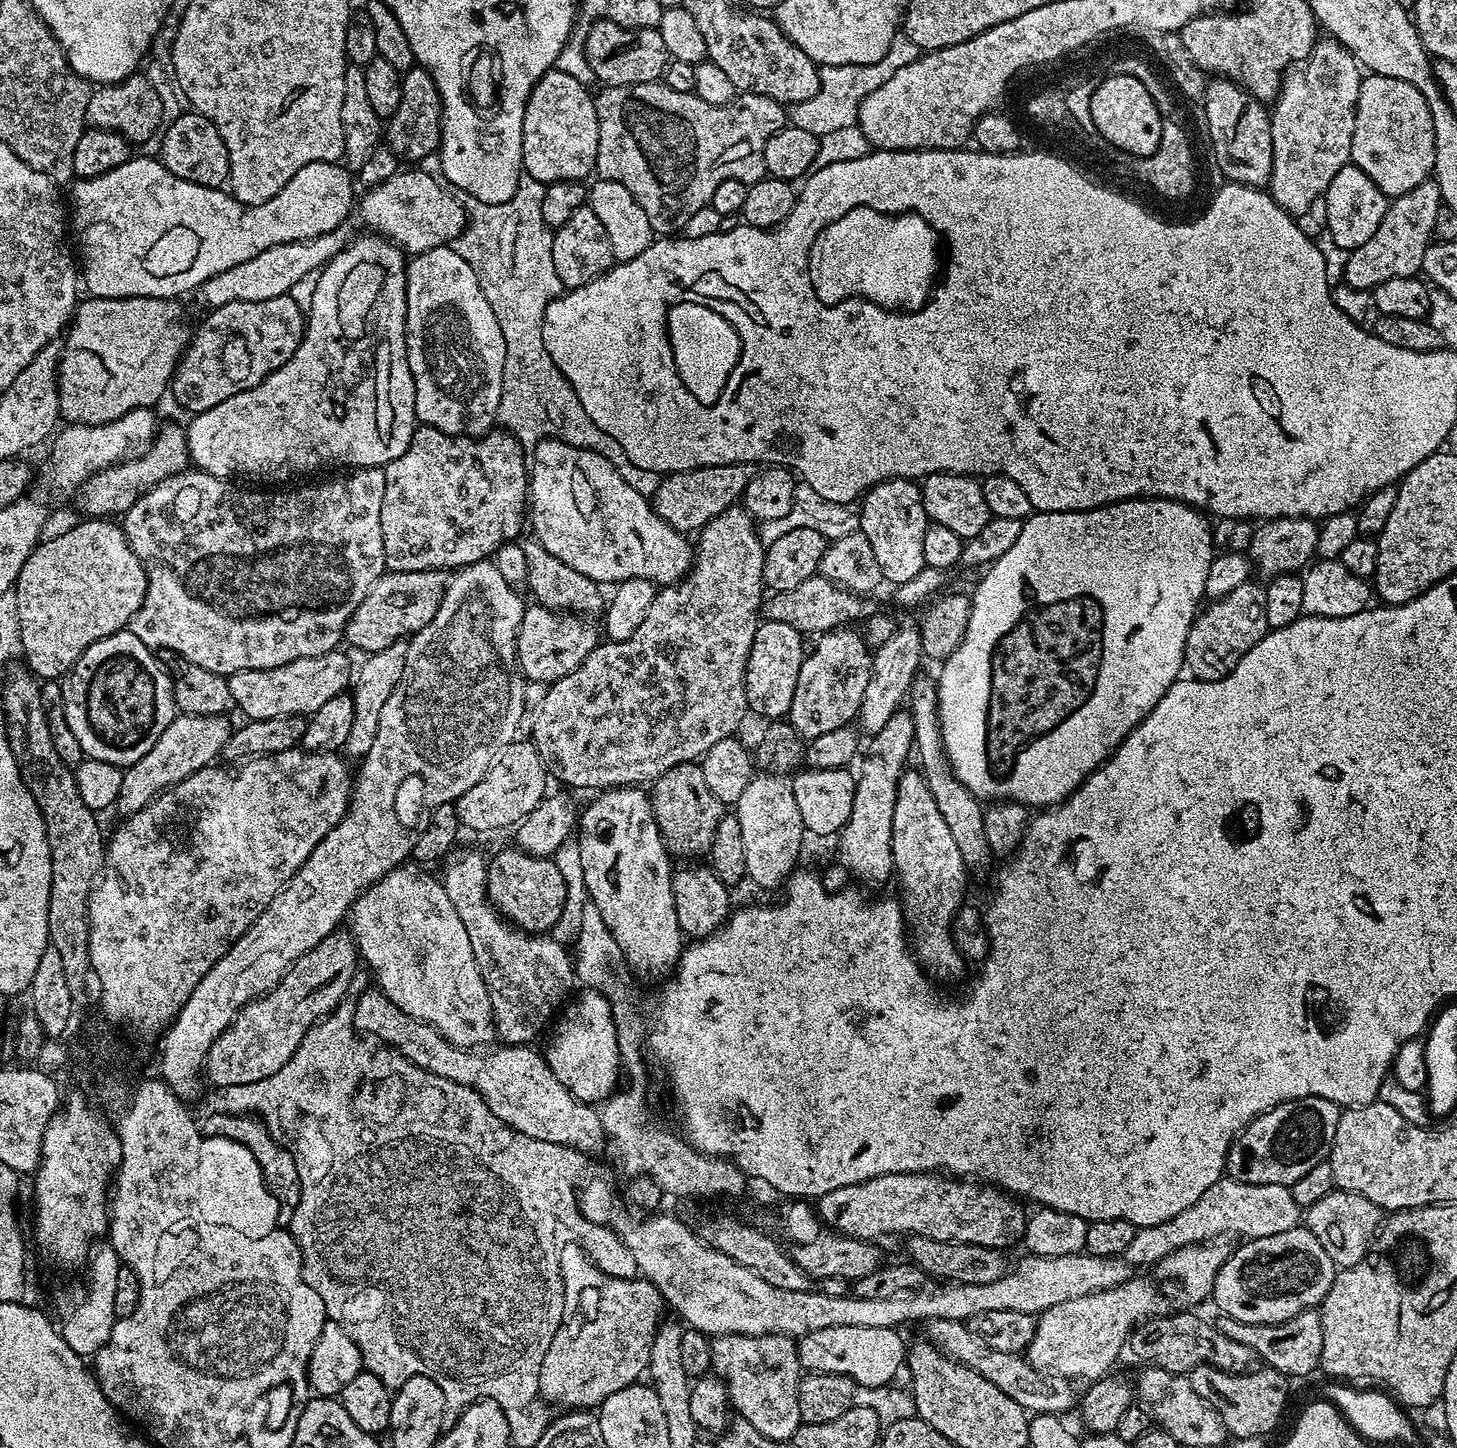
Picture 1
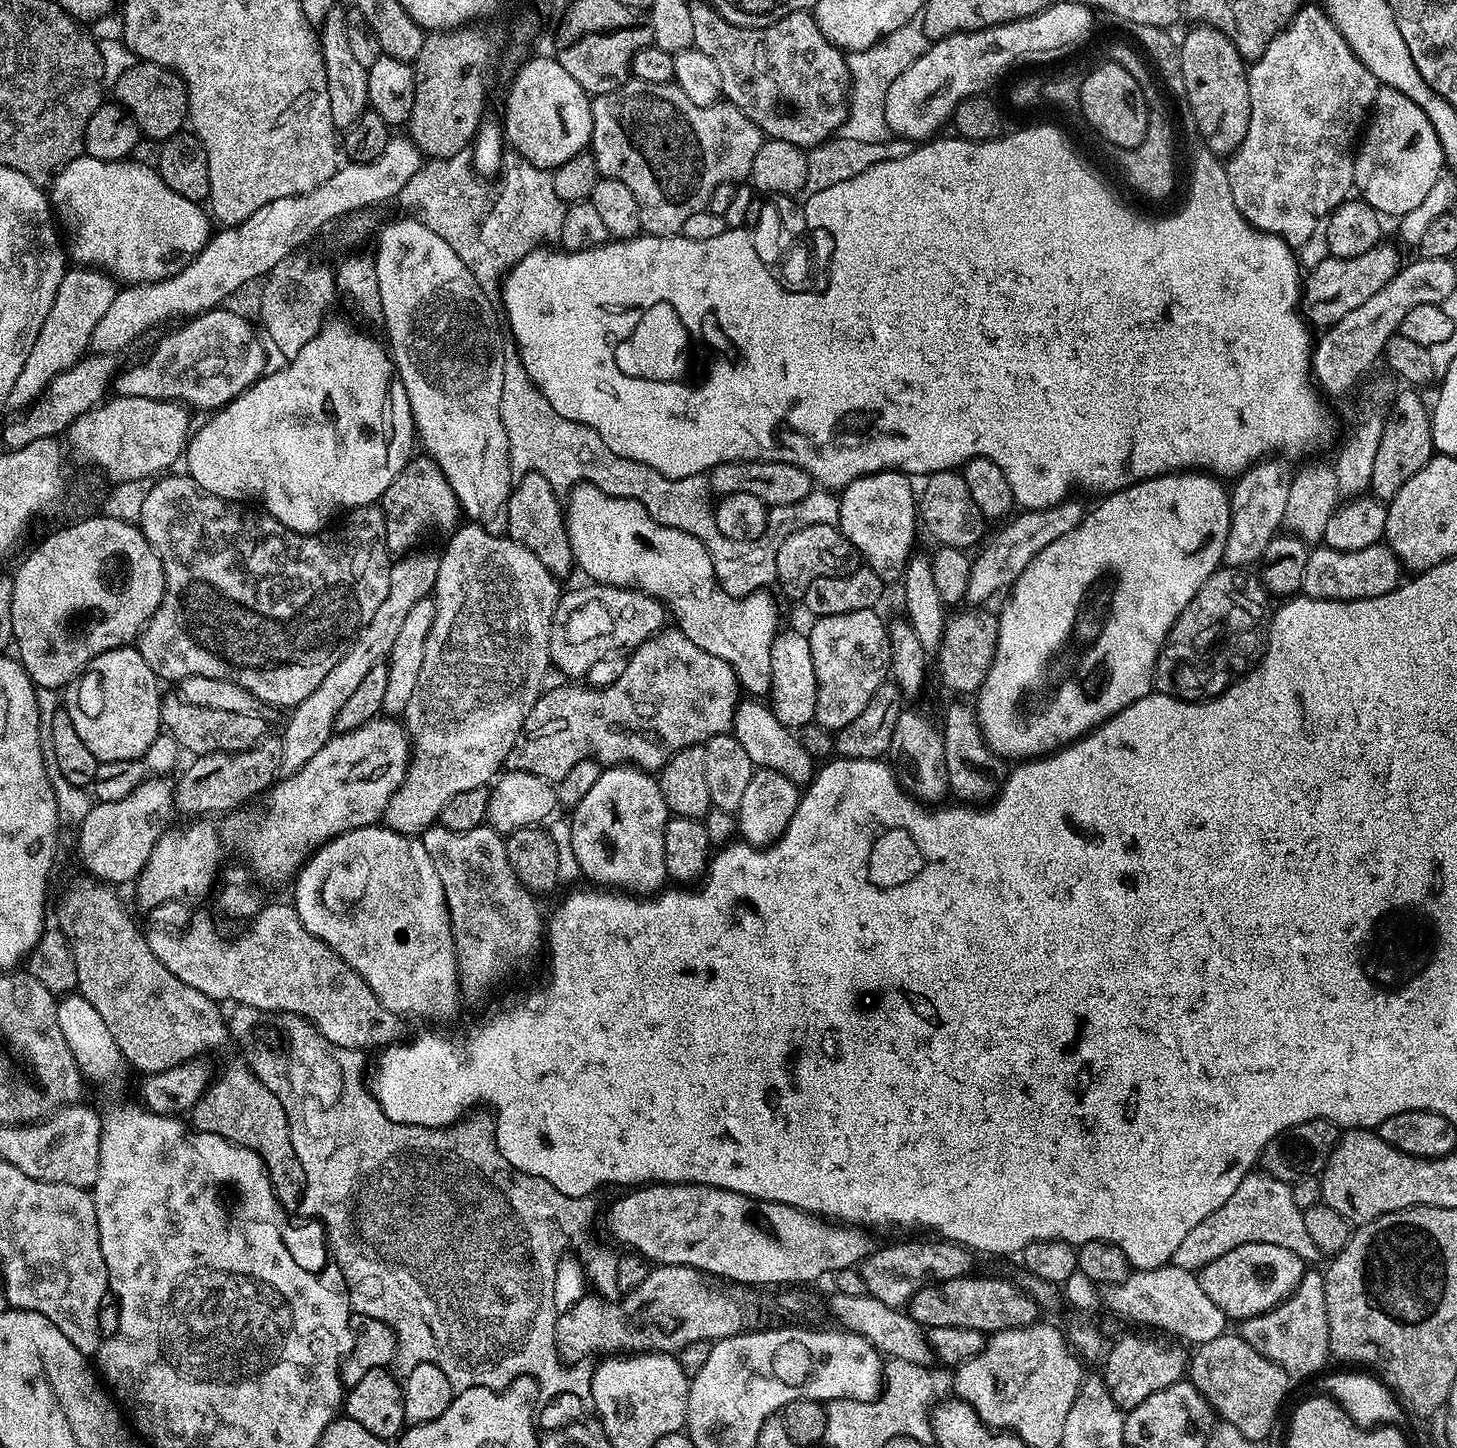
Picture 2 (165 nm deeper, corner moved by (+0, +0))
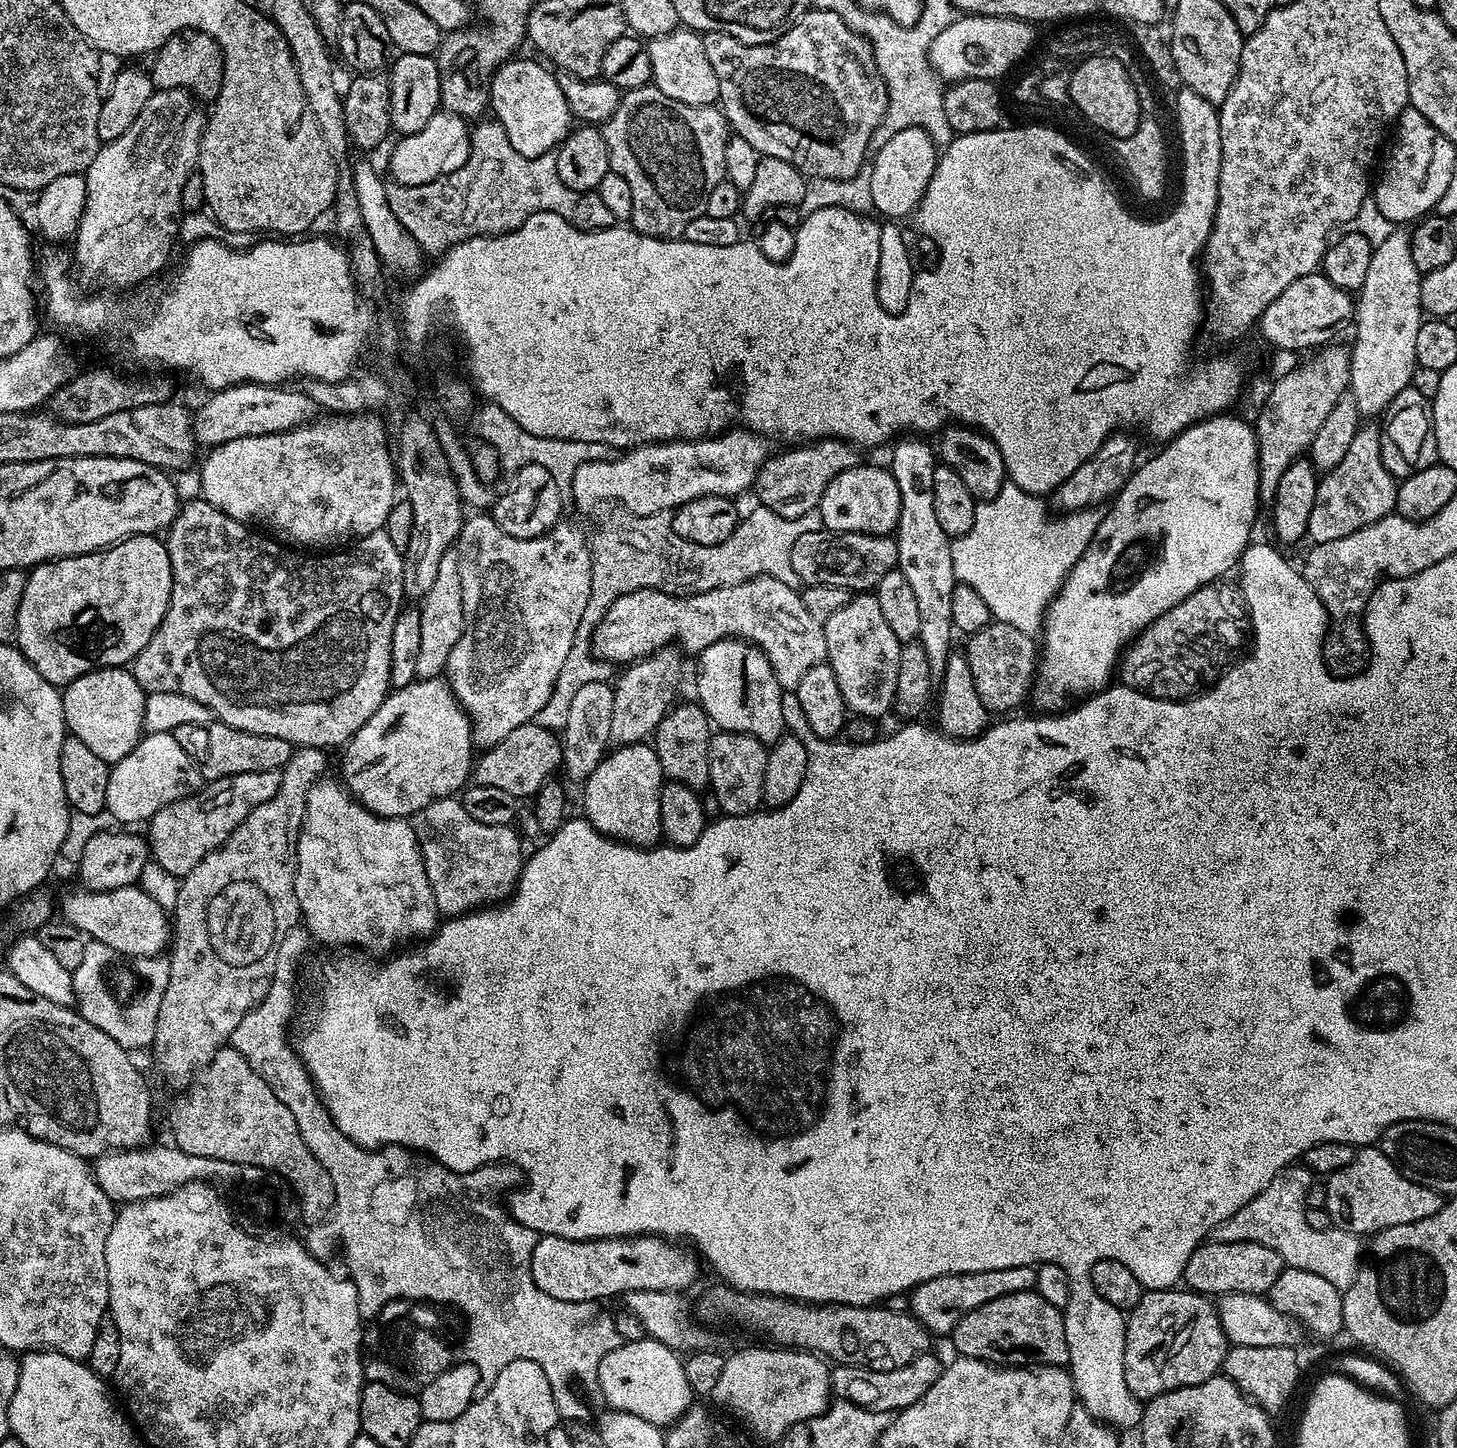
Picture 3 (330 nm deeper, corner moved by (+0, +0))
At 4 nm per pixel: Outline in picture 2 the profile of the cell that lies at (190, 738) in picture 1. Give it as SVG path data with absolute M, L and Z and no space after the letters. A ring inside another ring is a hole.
M149 778L142 781L133 792L118 802L109 804L93 803L93 808L84 816L80 824L80 864L87 875L97 882L109 886L131 885L146 866L158 838L169 827L168 819L174 816L176 793L173 781L168 778Z

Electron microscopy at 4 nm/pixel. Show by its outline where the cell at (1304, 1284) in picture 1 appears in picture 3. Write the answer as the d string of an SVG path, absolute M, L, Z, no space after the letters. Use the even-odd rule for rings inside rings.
M1212 1240L1199 1244L1194 1254L1190 1254L1190 1262L1186 1262L1182 1280L1193 1293L1203 1294L1209 1298L1219 1298L1228 1292L1264 1296L1270 1290L1270 1286L1274 1286L1278 1274L1283 1272L1285 1267L1282 1257L1274 1254L1270 1246L1254 1242L1227 1244L1221 1240Z

